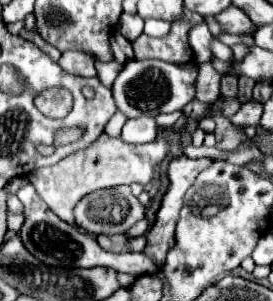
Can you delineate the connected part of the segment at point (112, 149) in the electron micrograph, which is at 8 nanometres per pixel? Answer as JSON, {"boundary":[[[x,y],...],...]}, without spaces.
{"boundary":[[[101,134],[89,148],[73,152],[71,156],[63,158],[61,162],[39,168],[29,174],[29,182],[35,186],[37,194],[43,198],[43,202],[55,212],[61,220],[73,222],[73,208],[75,204],[85,196],[101,188],[113,188],[121,184],[149,184],[155,176],[155,168],[169,156],[169,140],[165,136],[159,136],[157,140],[149,144],[127,144],[123,138],[111,138],[107,134]]]}

